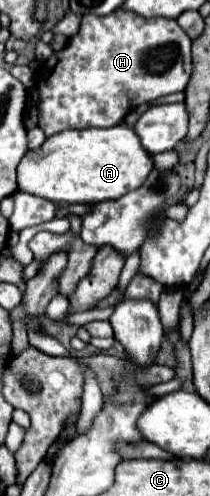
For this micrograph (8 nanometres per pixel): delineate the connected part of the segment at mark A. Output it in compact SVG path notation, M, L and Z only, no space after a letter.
M123 122L113 128L65 130L51 136L39 150L29 150L21 158L17 182L19 190L47 198L55 204L99 204L137 190L151 170L151 154L141 146L135 130Z

